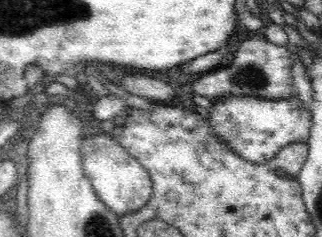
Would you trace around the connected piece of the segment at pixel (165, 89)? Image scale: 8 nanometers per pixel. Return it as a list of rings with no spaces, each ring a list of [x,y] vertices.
[[[142,73],[126,76],[122,80],[122,90],[141,96],[147,101],[162,104],[167,104],[176,96],[176,92],[170,84],[166,84],[166,82],[152,76],[145,74],[142,76]]]

